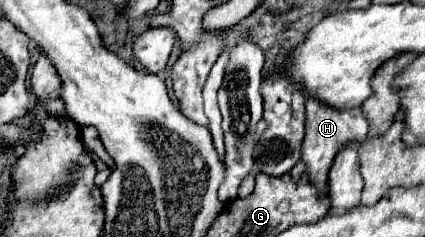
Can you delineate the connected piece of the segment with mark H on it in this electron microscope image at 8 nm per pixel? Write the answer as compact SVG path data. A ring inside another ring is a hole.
M307 96L307 124L305 124L305 140L303 140L303 162L307 164L307 174L311 182L315 182L321 192L327 188L327 172L335 158L335 152L347 142L361 142L367 136L367 120L361 108L333 108L321 102L315 96Z

